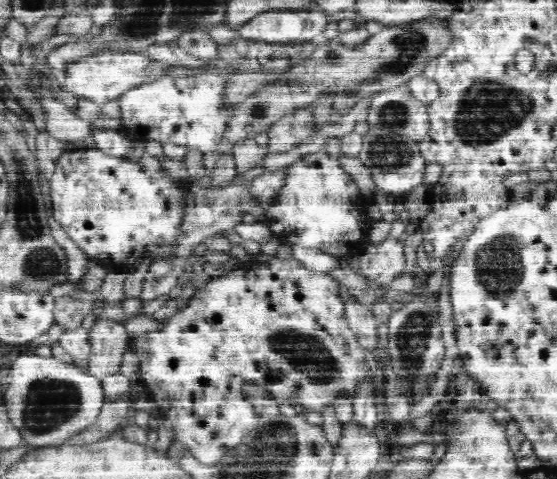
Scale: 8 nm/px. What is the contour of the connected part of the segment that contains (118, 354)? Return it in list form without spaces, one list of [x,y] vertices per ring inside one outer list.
[[[99,317],[90,329],[90,337],[89,374],[99,380],[117,374],[123,354],[131,350],[131,339],[124,324]]]

